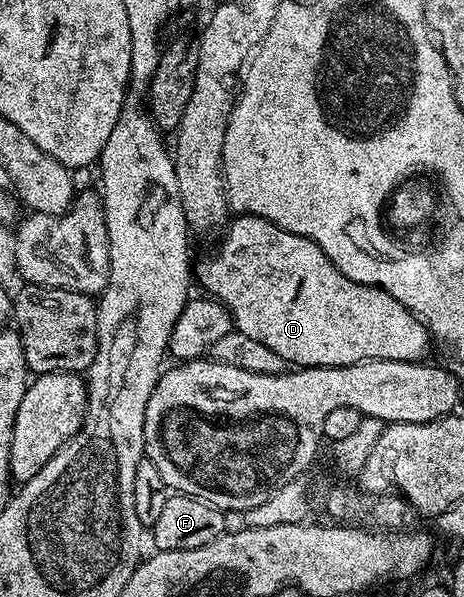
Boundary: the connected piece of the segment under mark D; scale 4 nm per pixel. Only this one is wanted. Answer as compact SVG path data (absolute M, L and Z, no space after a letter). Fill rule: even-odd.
M237 214L227 224L223 235L216 256L200 267L200 283L208 290L205 292L209 296L226 304L235 330L274 349L285 364L297 368L349 367L367 359L414 363L427 356L424 354L428 351L430 336L423 321L416 318L406 305L390 297L390 293L350 281L350 277L343 275L314 241L298 237L257 215Z

